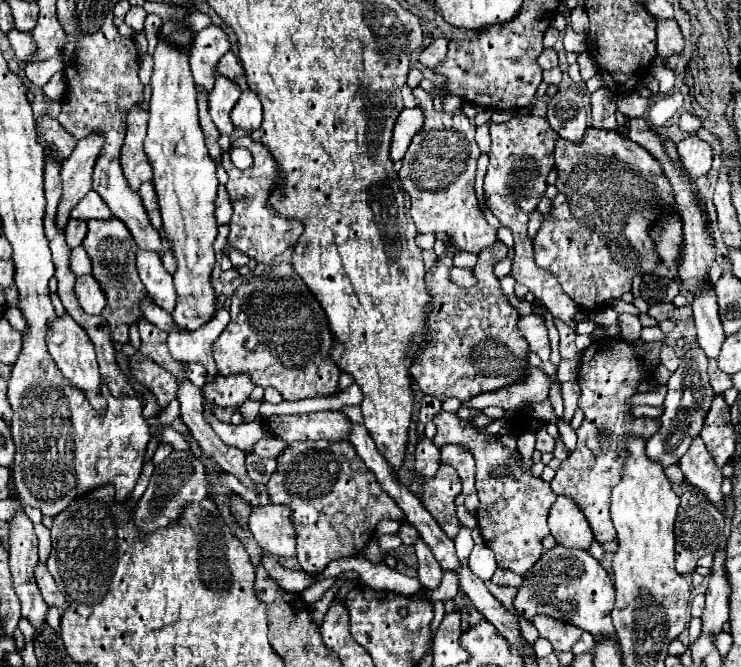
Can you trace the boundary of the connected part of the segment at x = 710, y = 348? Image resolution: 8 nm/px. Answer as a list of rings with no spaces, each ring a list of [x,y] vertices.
[[[707,283],[695,295],[697,297],[693,297],[693,315],[695,315],[699,345],[702,349],[705,349],[709,359],[717,359],[721,343],[725,341],[725,333],[723,333],[721,321],[719,321],[713,287]]]

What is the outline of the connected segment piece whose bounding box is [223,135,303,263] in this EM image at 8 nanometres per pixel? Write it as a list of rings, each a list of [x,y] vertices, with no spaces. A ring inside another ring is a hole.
[[[249,135],[239,137],[231,145],[249,149],[253,155],[253,165],[241,171],[231,163],[229,153],[227,151],[223,153],[223,167],[229,175],[229,183],[225,187],[233,205],[233,217],[229,221],[229,229],[231,229],[229,243],[237,247],[239,251],[243,251],[245,255],[253,257],[257,263],[271,263],[279,253],[291,249],[297,243],[297,239],[303,233],[303,225],[301,221],[293,221],[293,219],[277,215],[267,203],[269,191],[277,181],[277,165],[273,163],[273,157],[269,155],[269,151],[261,143],[253,141]]]

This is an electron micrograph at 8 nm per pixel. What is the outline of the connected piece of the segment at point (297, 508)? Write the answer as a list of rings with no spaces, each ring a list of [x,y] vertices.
[[[295,441],[277,457],[277,471],[267,483],[271,503],[293,509],[297,559],[307,573],[319,573],[329,561],[361,555],[381,519],[401,521],[405,515],[361,463],[347,441]]]

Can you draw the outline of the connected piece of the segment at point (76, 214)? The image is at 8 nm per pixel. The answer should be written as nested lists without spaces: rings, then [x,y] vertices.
[[[89,191],[71,211],[73,219],[109,219],[111,211],[107,207],[107,203],[101,199],[101,195],[97,195],[97,191]]]

